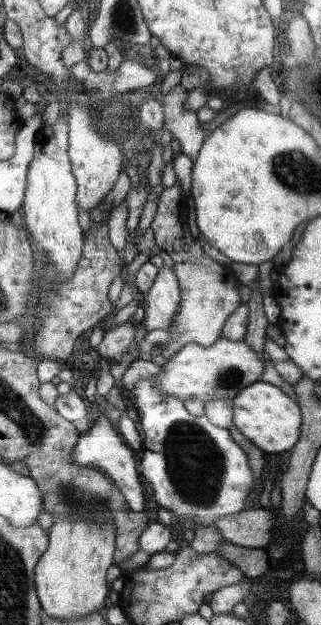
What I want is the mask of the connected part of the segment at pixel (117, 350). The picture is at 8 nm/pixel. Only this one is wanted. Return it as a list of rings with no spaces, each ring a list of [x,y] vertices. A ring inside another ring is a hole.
[[[128,321],[106,331],[103,342],[96,348],[97,355],[114,361],[120,358],[124,352],[137,351],[138,342],[135,341],[137,324]]]

